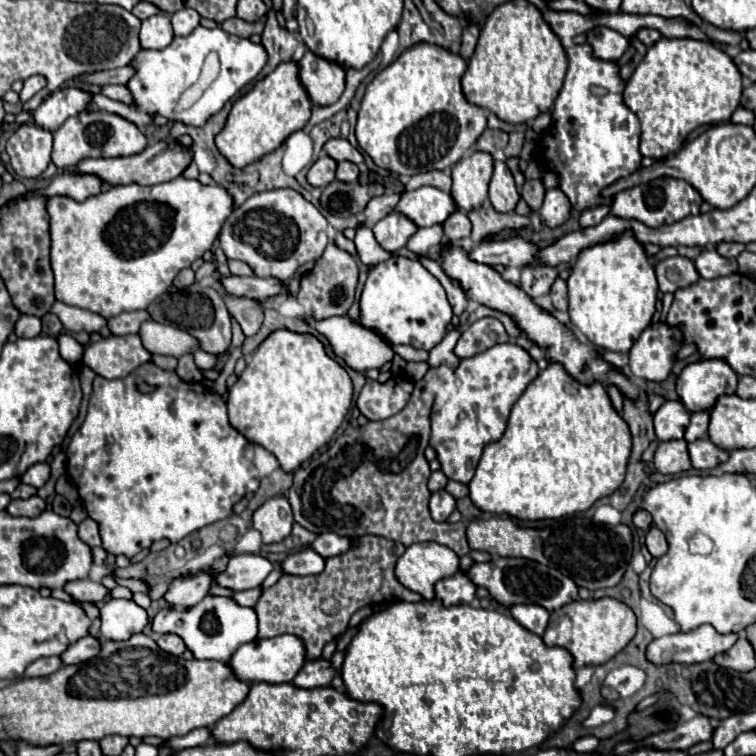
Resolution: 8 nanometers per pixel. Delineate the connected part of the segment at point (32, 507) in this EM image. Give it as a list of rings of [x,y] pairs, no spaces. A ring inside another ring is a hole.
[[[32,496],[32,498],[28,498],[28,500],[12,500],[6,510],[8,510],[12,516],[30,516],[30,518],[34,518],[34,516],[38,516],[44,508],[46,508],[46,502],[44,502],[40,496]]]

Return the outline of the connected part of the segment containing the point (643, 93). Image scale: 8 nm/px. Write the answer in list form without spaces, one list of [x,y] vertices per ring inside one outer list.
[[[660,38],[646,50],[624,88],[624,104],[638,116],[642,126],[640,152],[654,160],[678,152],[694,128],[730,120],[740,96],[740,70],[724,50],[708,44],[708,40]]]

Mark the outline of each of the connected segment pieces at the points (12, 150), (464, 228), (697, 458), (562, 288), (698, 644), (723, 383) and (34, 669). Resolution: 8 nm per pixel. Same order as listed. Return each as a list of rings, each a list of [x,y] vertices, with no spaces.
[[[22,124],[6,142],[12,170],[22,178],[38,178],[50,164],[52,132],[36,126]]]
[[[464,210],[454,212],[442,224],[442,228],[444,228],[444,240],[448,240],[448,242],[460,242],[464,238],[470,238],[470,232],[472,232],[472,224],[470,224],[470,220],[468,220]]]
[[[706,436],[698,438],[696,442],[688,444],[688,452],[690,452],[690,460],[692,466],[698,470],[706,470],[706,468],[716,468],[718,464],[722,464],[724,460],[728,460],[728,452],[716,448]]]
[[[556,278],[556,282],[552,284],[550,298],[552,298],[552,306],[556,312],[568,310],[568,290],[566,290],[566,282],[562,278]]]
[[[702,624],[700,628],[694,628],[690,632],[678,632],[672,636],[656,638],[648,646],[646,656],[654,664],[696,664],[712,660],[716,654],[726,652],[736,640],[736,632],[724,636],[718,634],[710,624]]]
[[[700,360],[688,364],[676,382],[676,392],[690,412],[710,410],[718,396],[734,394],[738,374],[726,360]]]
[[[50,656],[50,658],[40,658],[36,662],[32,662],[26,668],[26,676],[28,678],[36,678],[36,676],[50,676],[52,672],[60,670],[64,664],[60,664],[60,656]]]

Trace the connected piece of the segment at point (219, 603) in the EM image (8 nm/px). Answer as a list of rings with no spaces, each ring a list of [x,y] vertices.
[[[206,594],[204,600],[194,604],[192,608],[164,608],[160,610],[152,620],[152,630],[156,634],[178,634],[186,648],[198,658],[198,660],[222,660],[228,662],[232,658],[232,652],[240,648],[246,642],[256,640],[258,634],[258,620],[256,610],[240,606],[228,596],[210,596]]]

